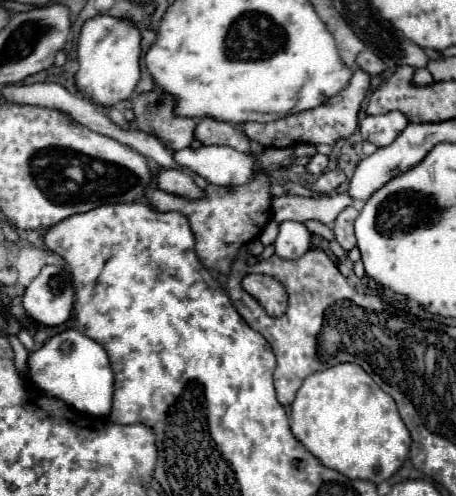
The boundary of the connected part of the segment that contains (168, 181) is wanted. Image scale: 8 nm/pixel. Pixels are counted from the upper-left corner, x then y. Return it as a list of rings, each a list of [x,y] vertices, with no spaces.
[[[161,168],[155,178],[153,178],[155,186],[163,192],[169,192],[169,194],[177,194],[177,196],[183,196],[183,198],[203,198],[203,190],[199,186],[195,186],[193,178],[183,172],[183,170],[177,170],[177,168]]]

